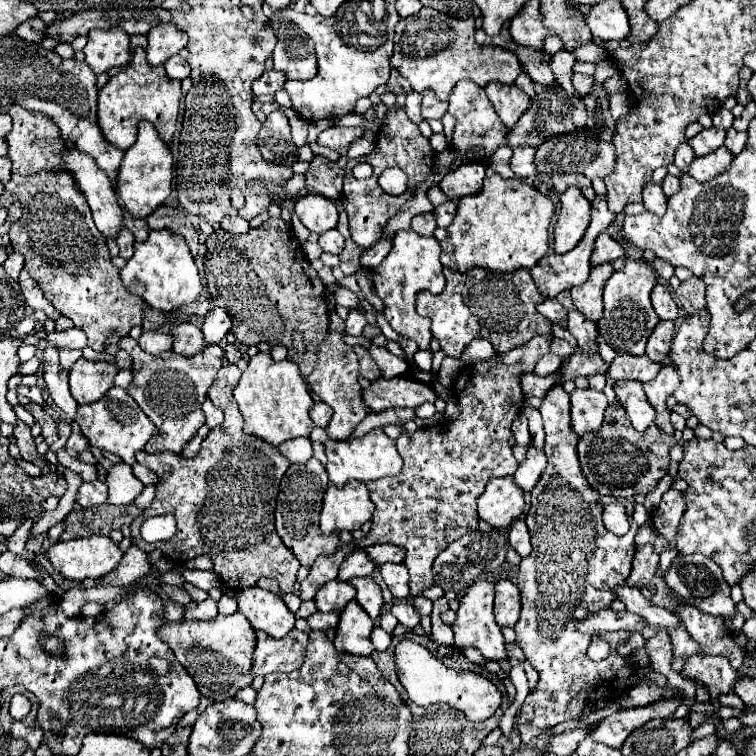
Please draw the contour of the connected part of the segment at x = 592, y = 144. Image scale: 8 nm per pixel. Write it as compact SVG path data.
M578 130L578 132L572 132L570 136L558 136L558 140L544 140L536 148L536 164L538 164L538 170L544 174L554 174L554 172L574 174L574 172L578 172L592 180L596 176L604 178L614 170L616 152L604 140L594 140L588 130Z

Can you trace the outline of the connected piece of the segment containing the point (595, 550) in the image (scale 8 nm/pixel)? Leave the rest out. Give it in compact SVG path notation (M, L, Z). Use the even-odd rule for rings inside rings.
M554 384L542 400L540 414L544 420L548 466L544 480L532 488L532 506L526 514L526 524L532 538L530 556L522 558L518 588L522 600L520 620L514 626L516 644L524 650L526 660L538 670L538 686L524 700L516 718L516 726L522 742L530 742L534 736L550 726L556 726L568 718L578 720L584 708L592 706L600 698L618 700L630 688L636 676L636 664L632 656L618 654L616 646L630 638L630 632L606 632L599 637L612 646L612 652L602 662L592 662L586 656L590 634L582 634L576 626L592 612L610 608L616 600L616 586L626 584L632 572L632 558L636 554L634 536L638 524L630 518L630 532L626 536L610 534L602 524L602 510L610 502L618 502L614 496L602 496L594 490L582 474L576 454L576 436L570 428L570 394L562 384Z

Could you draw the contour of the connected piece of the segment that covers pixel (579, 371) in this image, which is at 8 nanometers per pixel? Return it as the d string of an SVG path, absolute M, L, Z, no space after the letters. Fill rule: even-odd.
M574 352L570 356L570 360L560 368L564 378L562 380L572 380L576 376L592 376L592 374L604 374L606 368L610 364L604 364L600 354L582 354L582 352Z

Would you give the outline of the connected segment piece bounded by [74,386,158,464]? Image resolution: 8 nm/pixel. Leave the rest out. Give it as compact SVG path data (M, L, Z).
M112 386L98 402L78 406L74 420L80 424L80 430L90 442L90 446L118 454L126 464L134 464L134 454L142 450L152 436L158 434L158 428L148 420L136 400L118 386Z

